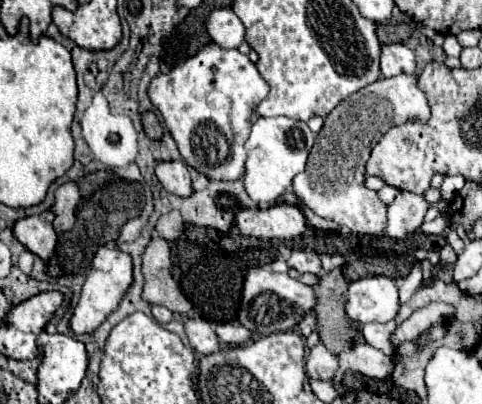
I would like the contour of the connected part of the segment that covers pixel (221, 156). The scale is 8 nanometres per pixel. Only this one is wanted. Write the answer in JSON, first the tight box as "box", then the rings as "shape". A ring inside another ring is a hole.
{"box":[148,43,268,181],"shape":[[[208,43],[194,57],[172,67],[168,73],[156,75],[150,81],[148,97],[152,105],[158,107],[158,111],[162,113],[164,125],[176,141],[182,159],[210,179],[228,181],[242,177],[242,167],[246,163],[244,141],[250,135],[248,121],[254,113],[254,107],[268,95],[268,91],[268,83],[260,77],[256,65],[246,55],[242,55],[238,49],[222,49],[216,43]]]}

